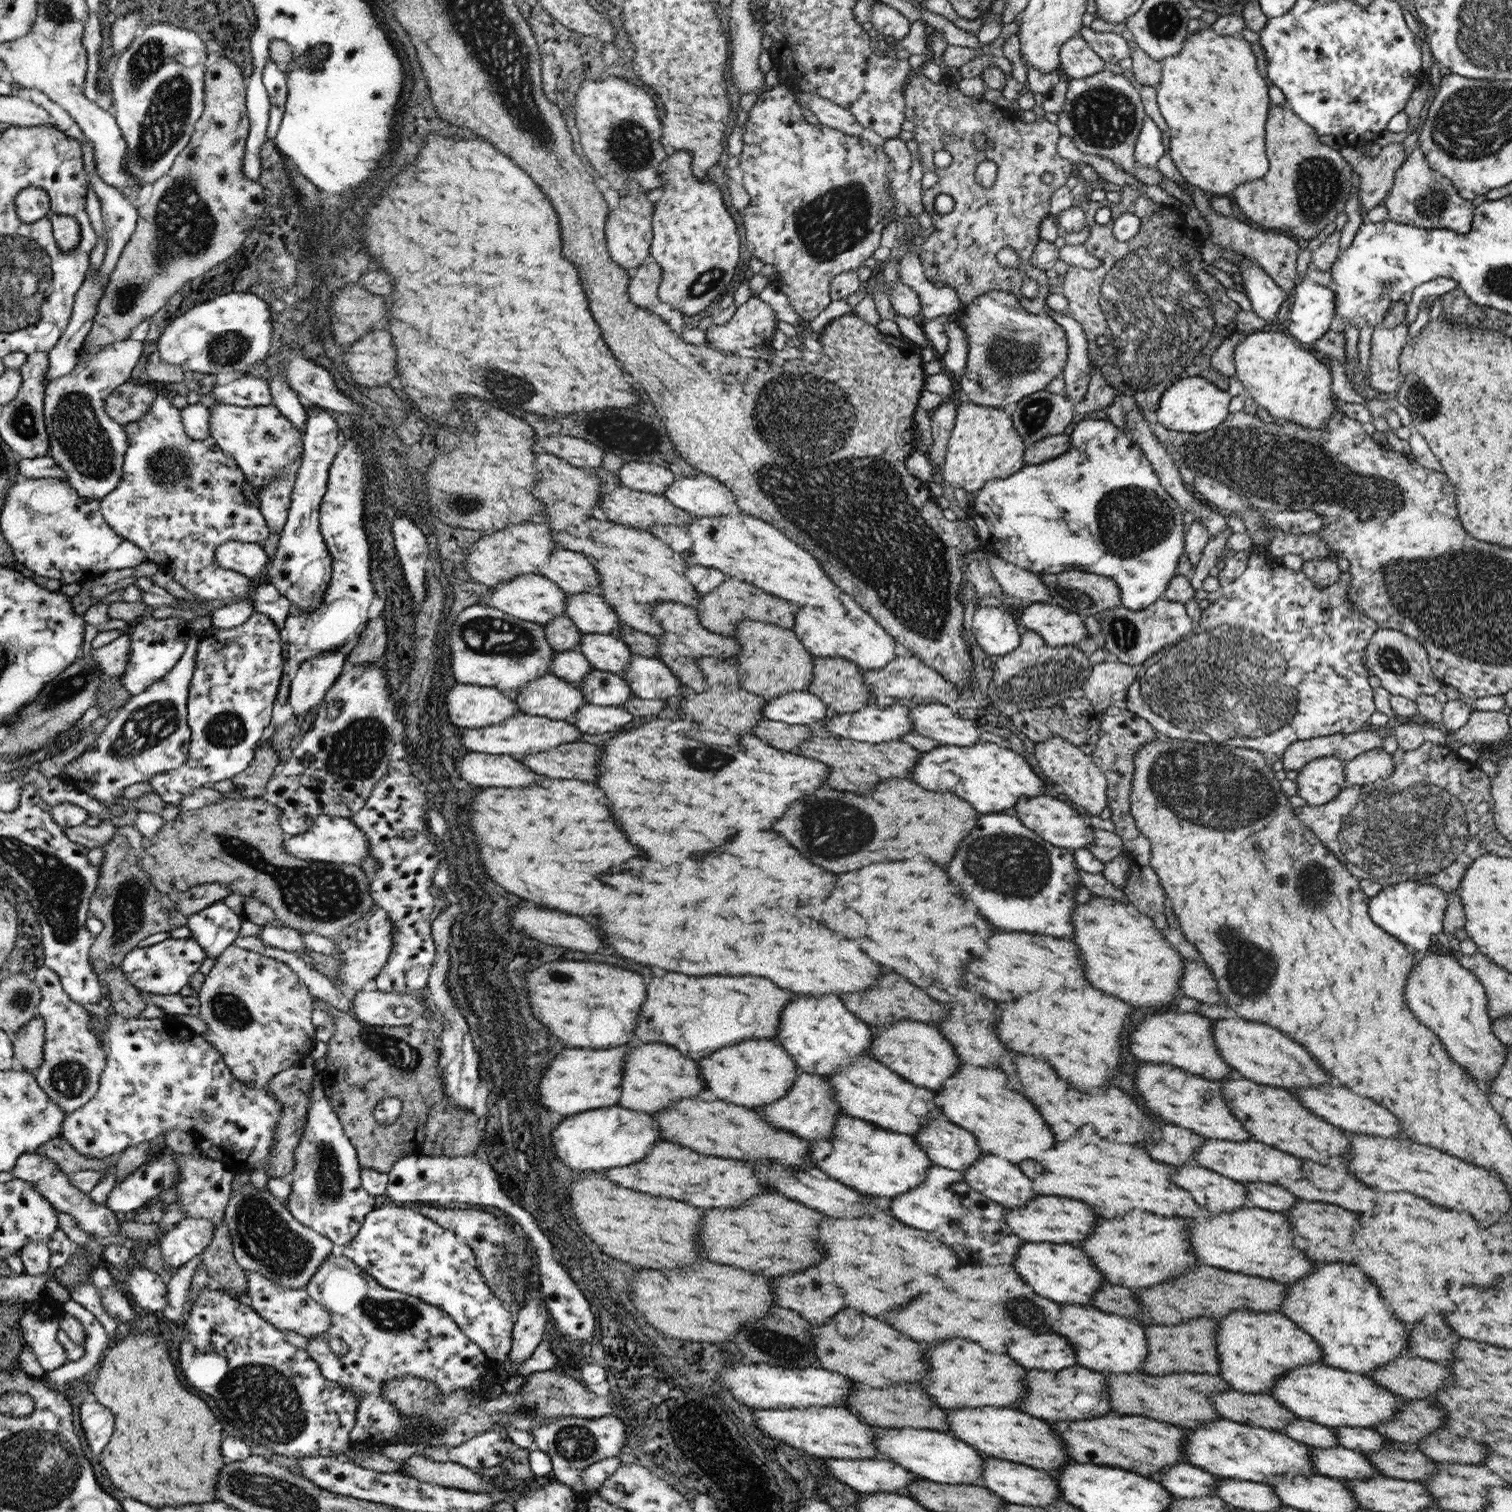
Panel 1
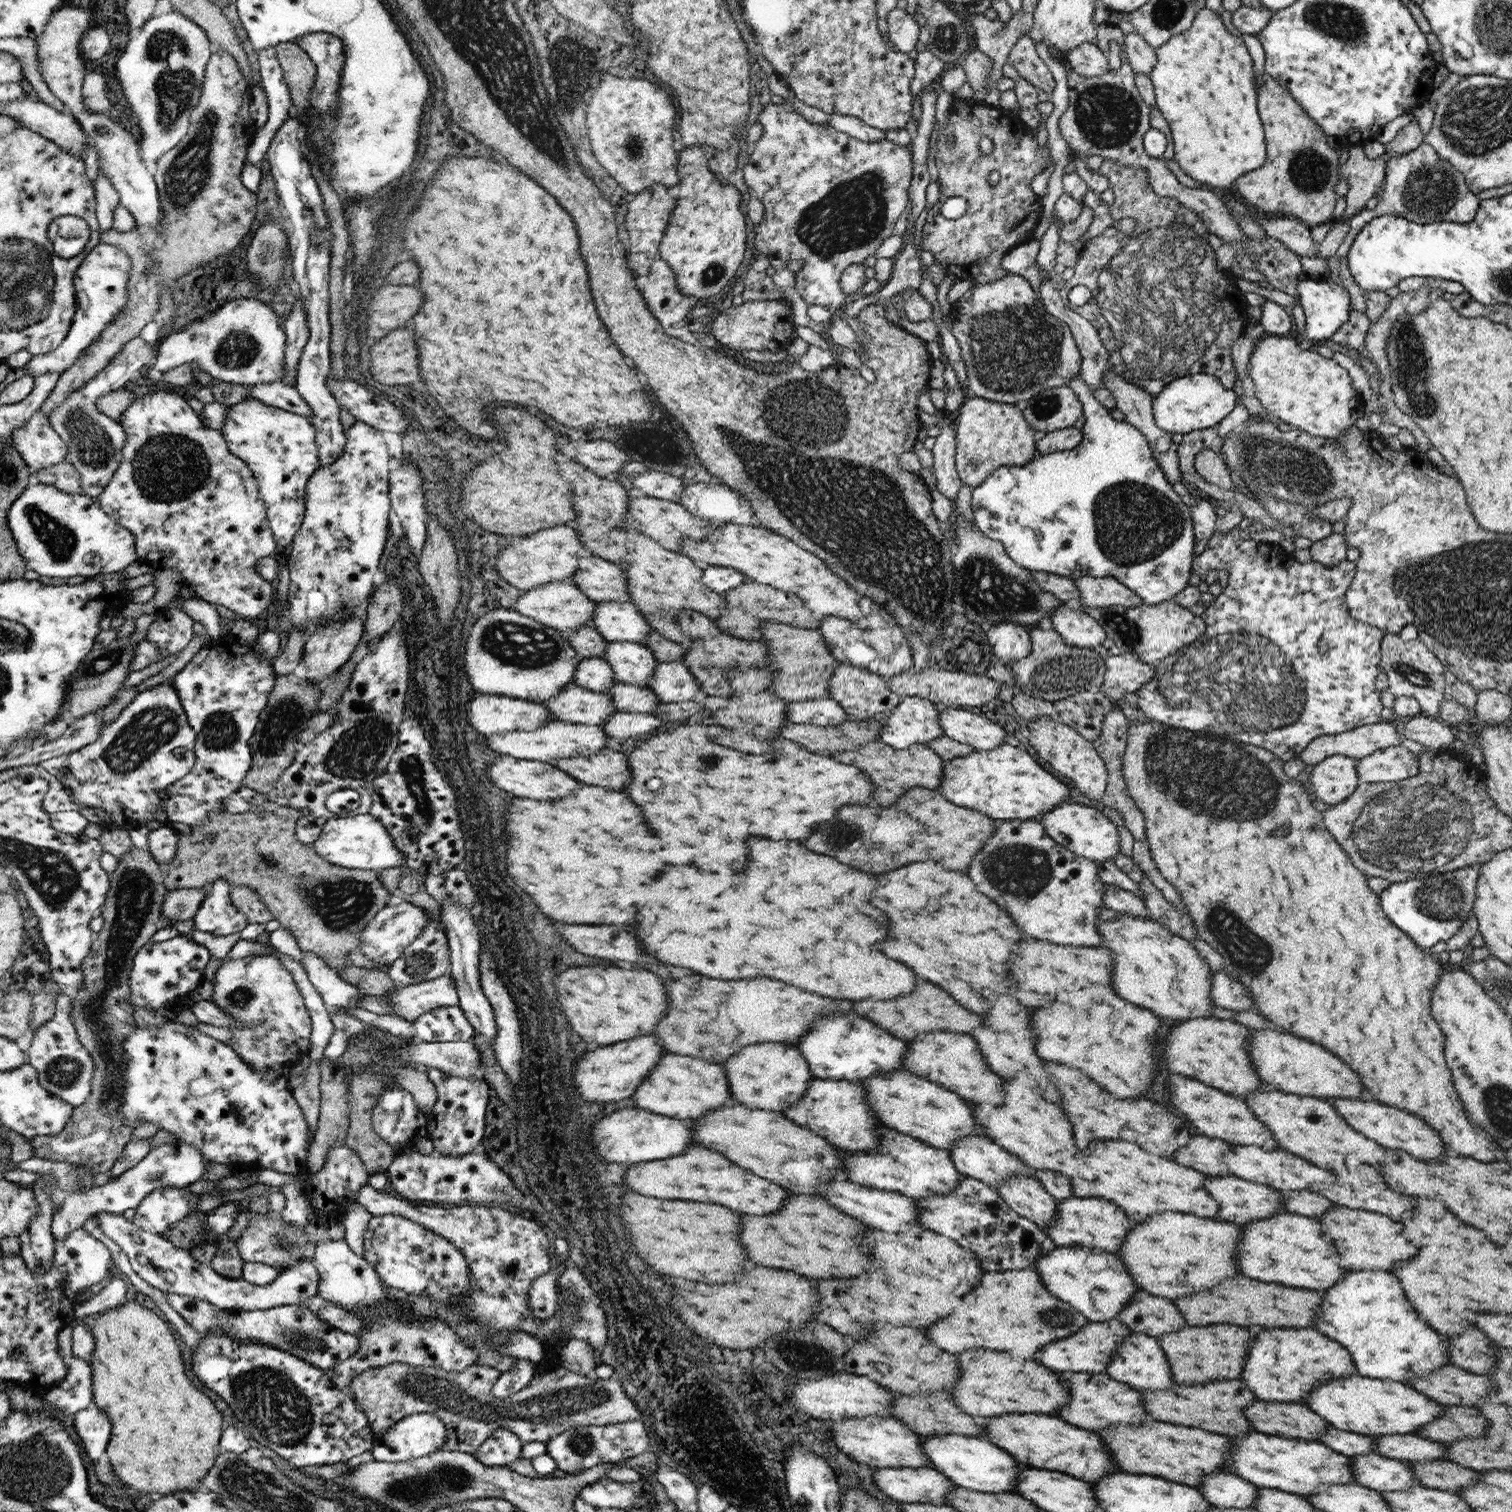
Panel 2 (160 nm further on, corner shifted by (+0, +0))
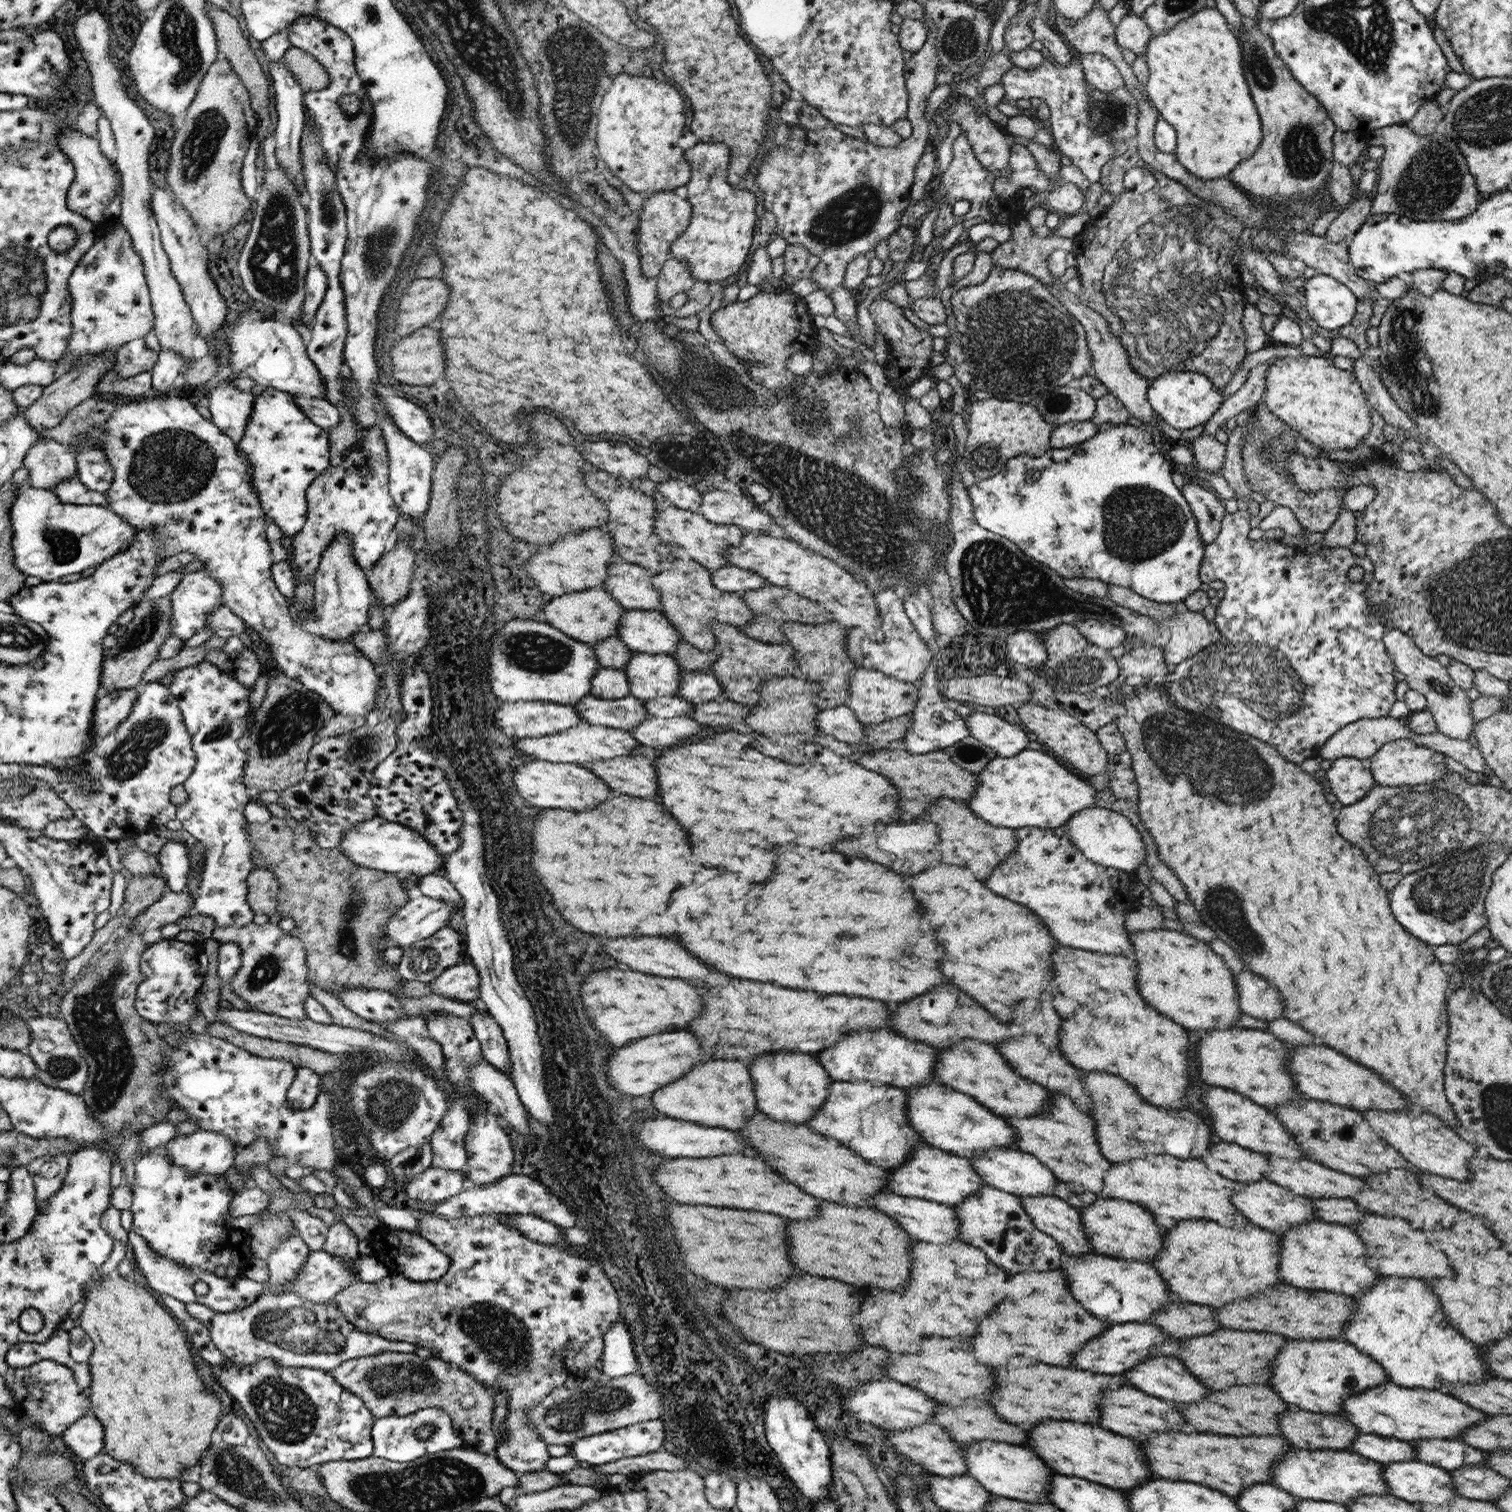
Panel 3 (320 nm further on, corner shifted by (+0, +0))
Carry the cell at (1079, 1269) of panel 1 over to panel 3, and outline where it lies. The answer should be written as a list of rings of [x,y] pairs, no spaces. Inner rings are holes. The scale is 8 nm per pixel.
[[[1099,1253],[1061,1256],[1060,1269],[1065,1272],[1072,1296],[1098,1320],[1109,1323],[1146,1323],[1152,1314],[1170,1304],[1174,1298],[1162,1275],[1152,1263],[1110,1257]]]

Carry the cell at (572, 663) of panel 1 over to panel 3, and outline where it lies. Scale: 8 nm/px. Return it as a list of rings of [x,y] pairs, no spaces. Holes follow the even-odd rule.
[[[601,667],[591,683],[590,694],[602,700],[618,700],[631,695],[630,683],[624,670]]]

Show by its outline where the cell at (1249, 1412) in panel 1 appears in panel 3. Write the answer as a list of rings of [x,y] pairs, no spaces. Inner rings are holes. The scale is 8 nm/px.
[[[1289,1407],[1279,1414],[1279,1427],[1280,1437],[1284,1437],[1296,1449],[1348,1451],[1356,1437],[1362,1433],[1342,1415],[1308,1412],[1294,1407]]]

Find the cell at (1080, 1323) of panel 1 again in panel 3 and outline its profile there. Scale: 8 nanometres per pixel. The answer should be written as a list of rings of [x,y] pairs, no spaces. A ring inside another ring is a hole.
[[[1165,1354],[1142,1360],[1140,1364],[1129,1368],[1124,1374],[1126,1374],[1125,1379],[1132,1382],[1138,1390],[1162,1400],[1170,1400],[1172,1404],[1200,1402],[1210,1393],[1209,1388],[1196,1379],[1180,1359]]]

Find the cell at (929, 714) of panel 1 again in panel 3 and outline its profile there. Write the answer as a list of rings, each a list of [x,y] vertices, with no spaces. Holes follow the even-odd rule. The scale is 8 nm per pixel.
[[[972,713],[962,722],[967,724],[972,737],[992,748],[1000,757],[1016,756],[1030,744],[1023,729],[992,714]]]

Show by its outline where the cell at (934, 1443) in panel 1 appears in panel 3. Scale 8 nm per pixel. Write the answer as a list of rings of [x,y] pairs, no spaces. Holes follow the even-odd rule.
[[[981,1440],[963,1445],[967,1474],[993,1495],[1024,1502],[1046,1503],[1049,1500],[1052,1470],[1032,1449],[1005,1442]]]

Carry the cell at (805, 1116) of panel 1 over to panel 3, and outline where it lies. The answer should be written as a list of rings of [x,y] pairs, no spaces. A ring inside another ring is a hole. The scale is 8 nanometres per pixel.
[[[865,1081],[832,1082],[827,1101],[815,1116],[806,1123],[806,1126],[813,1132],[839,1141],[840,1144],[852,1149],[855,1154],[859,1154],[869,1163],[887,1170],[898,1168],[911,1156],[916,1145],[924,1141],[923,1136],[908,1124],[907,1101],[907,1092],[896,1086],[872,1084]]]

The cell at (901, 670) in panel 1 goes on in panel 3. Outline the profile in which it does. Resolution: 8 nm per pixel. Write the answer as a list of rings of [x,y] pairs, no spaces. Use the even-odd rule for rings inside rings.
[[[1000,676],[953,677],[940,680],[939,687],[944,700],[974,702],[980,706],[1008,706],[1014,702],[1028,703],[1032,687],[1020,679]]]

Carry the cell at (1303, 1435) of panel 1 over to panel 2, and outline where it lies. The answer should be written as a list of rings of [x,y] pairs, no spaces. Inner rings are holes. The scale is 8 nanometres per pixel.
[[[1334,1427],[1327,1428],[1319,1440],[1332,1450],[1344,1456],[1356,1454],[1370,1454],[1375,1452],[1375,1440],[1368,1435],[1361,1435],[1355,1432],[1346,1432]]]

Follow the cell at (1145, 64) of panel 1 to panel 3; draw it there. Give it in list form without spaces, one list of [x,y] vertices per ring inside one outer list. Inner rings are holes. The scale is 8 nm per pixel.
[[[1130,10],[1126,13],[1115,26],[1115,37],[1118,46],[1123,49],[1131,50],[1138,57],[1144,58],[1148,41],[1154,33],[1148,26],[1143,16],[1136,15]]]

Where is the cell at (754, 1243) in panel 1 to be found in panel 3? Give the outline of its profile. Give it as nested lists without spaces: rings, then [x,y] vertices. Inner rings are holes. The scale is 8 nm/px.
[[[820,1204],[820,1216],[814,1220],[790,1220],[790,1256],[796,1268],[812,1274],[834,1278],[846,1284],[896,1290],[910,1278],[910,1244],[916,1241],[896,1219],[866,1208],[848,1208],[842,1204]]]

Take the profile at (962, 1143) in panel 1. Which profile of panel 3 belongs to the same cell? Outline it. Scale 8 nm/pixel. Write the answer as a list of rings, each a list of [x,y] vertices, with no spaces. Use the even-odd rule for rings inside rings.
[[[994,1147],[978,1156],[973,1156],[970,1160],[973,1169],[981,1176],[981,1180],[986,1185],[1016,1197],[1057,1195],[1059,1187],[1063,1187],[1062,1182],[1050,1168],[1042,1164],[1034,1155],[1018,1150],[1018,1148]]]

